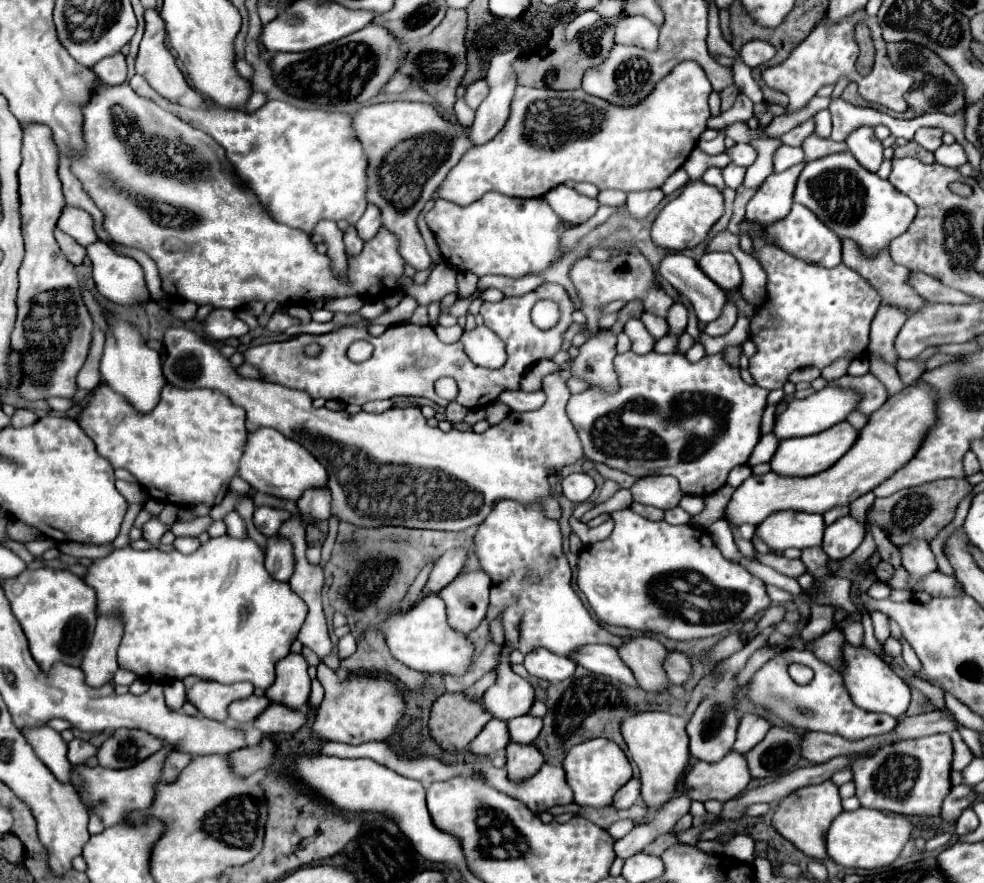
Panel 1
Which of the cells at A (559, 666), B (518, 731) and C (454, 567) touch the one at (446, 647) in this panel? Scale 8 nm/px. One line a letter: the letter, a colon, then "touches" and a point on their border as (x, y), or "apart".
A: apart
B: apart
C: touches (429, 594)

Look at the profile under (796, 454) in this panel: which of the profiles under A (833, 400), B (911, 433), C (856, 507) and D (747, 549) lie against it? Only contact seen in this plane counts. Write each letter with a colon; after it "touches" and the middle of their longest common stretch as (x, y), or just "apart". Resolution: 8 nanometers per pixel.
A: touches (812, 434)
B: touches (820, 471)
C: apart
D: apart

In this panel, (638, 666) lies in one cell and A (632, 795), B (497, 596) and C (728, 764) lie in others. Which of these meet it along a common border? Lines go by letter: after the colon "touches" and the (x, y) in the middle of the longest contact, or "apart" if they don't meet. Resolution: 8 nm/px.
A: apart
B: touches (625, 642)
C: apart

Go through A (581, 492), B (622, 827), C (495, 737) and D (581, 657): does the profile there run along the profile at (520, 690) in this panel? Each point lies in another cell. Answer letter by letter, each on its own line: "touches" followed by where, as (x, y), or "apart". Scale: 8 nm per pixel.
A: apart
B: apart
C: touches (499, 719)
D: apart

